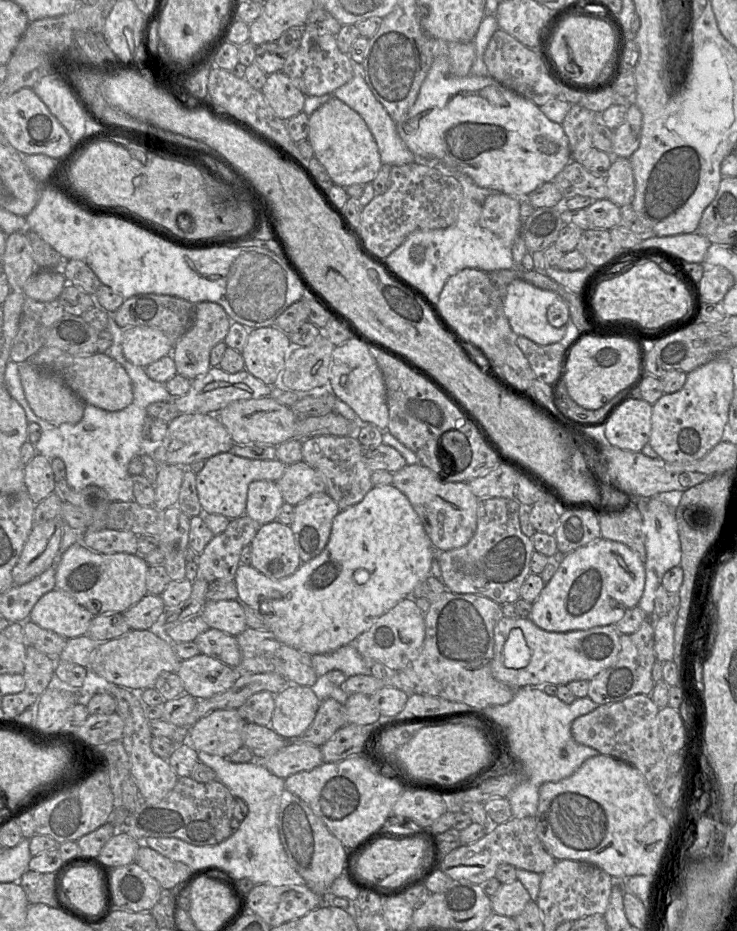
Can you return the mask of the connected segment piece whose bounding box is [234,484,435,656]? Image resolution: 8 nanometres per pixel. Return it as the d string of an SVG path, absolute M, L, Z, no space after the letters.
M392 484L378 485L373 486L362 501L339 512L333 520L330 538L324 550L312 560L302 563L292 575L283 579L272 580L251 565L240 565L236 571L234 580L237 586L238 597L249 607L259 610L265 615L269 627L268 631L273 632L280 642L311 656L326 654L341 646L352 643L359 635L368 630L380 616L388 612L401 600L411 599L415 602L415 598L411 596L414 588L421 581L431 576L430 569L433 561L433 547L435 546L426 534L418 514L406 495Z

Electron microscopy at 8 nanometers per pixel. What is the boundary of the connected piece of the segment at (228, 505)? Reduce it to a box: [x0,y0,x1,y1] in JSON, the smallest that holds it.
[196,451,287,519]

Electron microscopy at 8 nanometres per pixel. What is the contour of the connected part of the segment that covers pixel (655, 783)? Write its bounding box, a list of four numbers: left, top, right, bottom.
[571,694,669,796]

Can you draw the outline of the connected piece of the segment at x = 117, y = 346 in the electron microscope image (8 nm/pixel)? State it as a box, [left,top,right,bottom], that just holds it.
[4,315,175,502]

